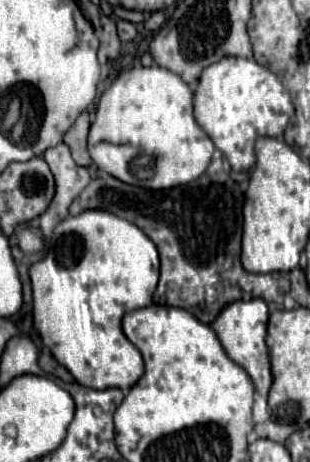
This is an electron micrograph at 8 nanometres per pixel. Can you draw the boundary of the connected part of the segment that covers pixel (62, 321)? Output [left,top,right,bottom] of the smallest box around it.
[29,211,160,391]

